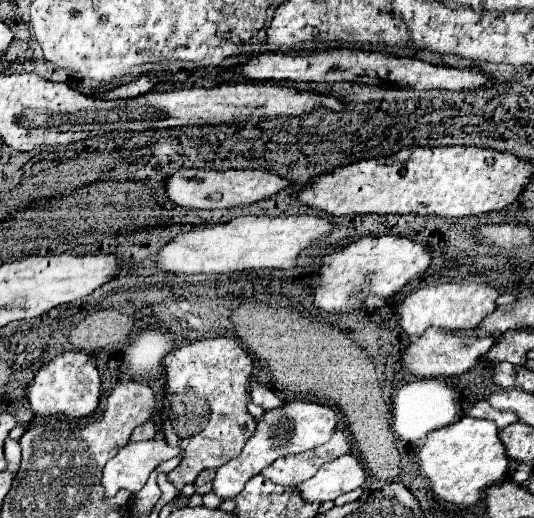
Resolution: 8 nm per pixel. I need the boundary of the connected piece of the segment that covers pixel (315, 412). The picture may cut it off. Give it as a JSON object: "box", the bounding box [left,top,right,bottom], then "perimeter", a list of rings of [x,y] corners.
{"box":[213,400,337,500],"perimeter":[[[295,400],[295,402],[283,404],[281,408],[275,408],[273,412],[265,412],[263,420],[257,422],[257,430],[245,444],[243,452],[217,470],[217,476],[213,480],[213,490],[223,500],[237,496],[253,476],[257,476],[263,468],[271,466],[277,458],[313,450],[325,444],[333,436],[335,426],[337,426],[337,414],[331,408],[319,406],[313,402]]]}

